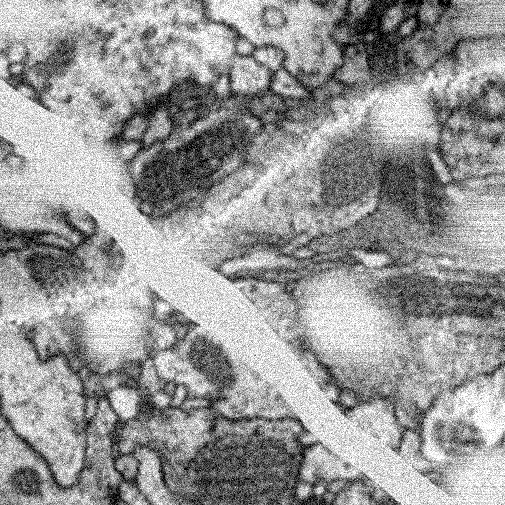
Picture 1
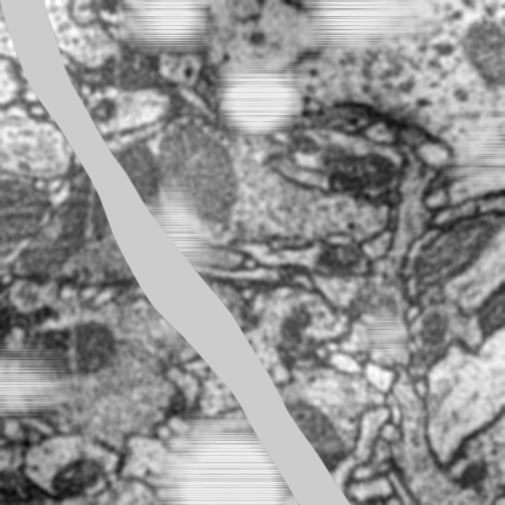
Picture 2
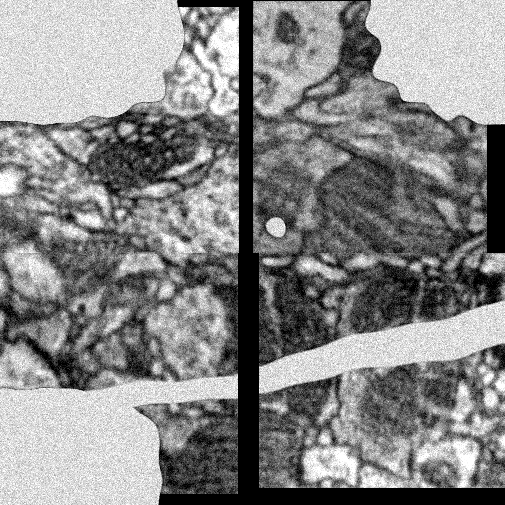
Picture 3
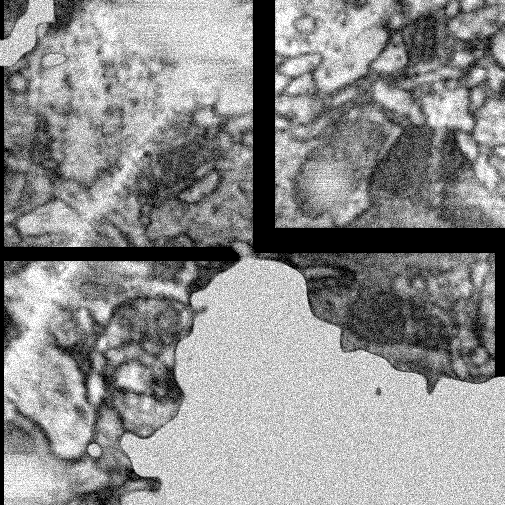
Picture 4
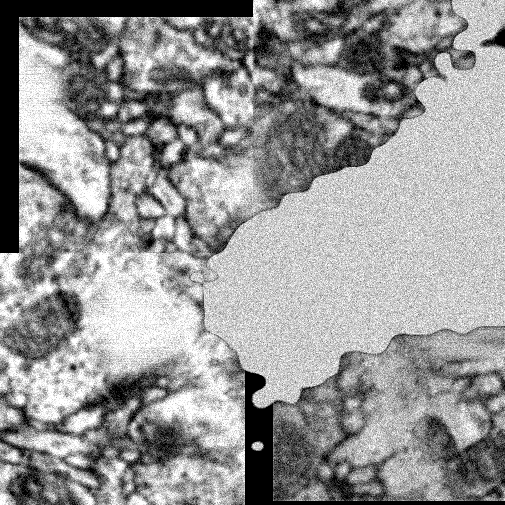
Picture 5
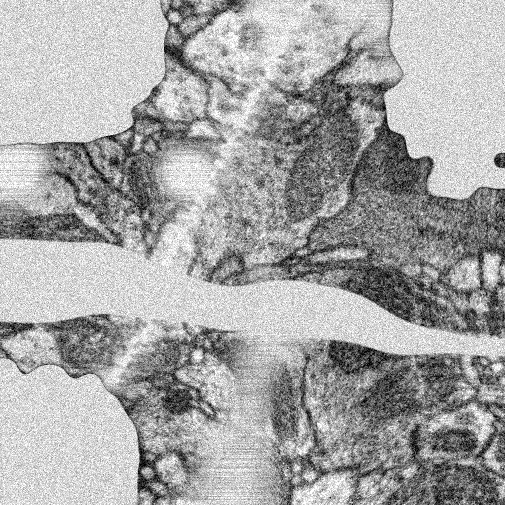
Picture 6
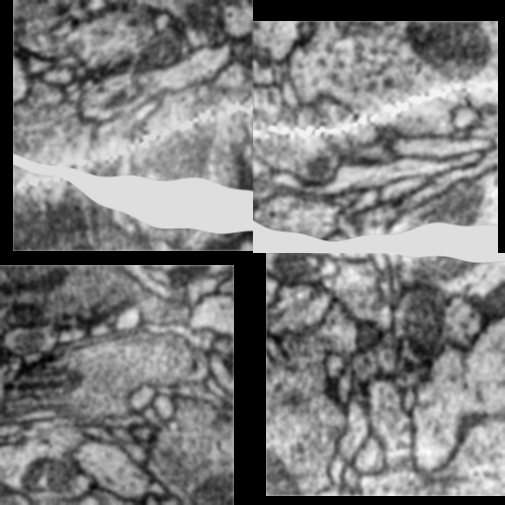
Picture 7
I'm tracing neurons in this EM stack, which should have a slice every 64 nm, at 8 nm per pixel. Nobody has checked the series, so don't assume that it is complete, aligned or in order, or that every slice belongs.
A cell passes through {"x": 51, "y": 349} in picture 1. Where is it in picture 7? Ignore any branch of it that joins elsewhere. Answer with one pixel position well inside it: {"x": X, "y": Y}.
{"x": 420, "y": 325}

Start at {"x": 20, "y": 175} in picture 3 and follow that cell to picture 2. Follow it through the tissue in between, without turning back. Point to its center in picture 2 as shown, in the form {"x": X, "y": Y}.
{"x": 482, "y": 183}

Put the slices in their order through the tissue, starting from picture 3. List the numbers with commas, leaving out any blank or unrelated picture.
3, 6, 4, 1, 2, 5, 7

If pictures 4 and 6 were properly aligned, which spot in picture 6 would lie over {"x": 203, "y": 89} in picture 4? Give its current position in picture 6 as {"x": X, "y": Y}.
{"x": 197, "y": 97}

